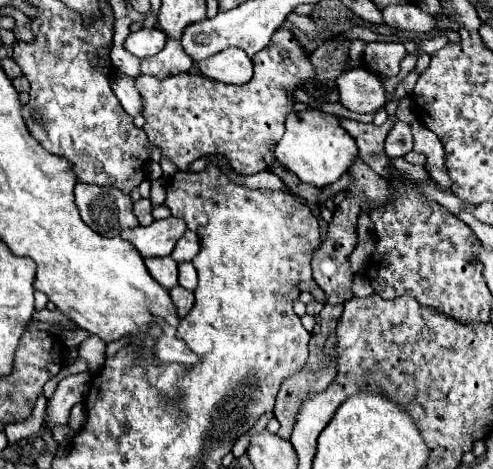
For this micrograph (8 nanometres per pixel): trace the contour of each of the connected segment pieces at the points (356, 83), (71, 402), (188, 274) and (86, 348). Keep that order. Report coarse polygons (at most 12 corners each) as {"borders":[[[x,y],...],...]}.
{"borders":[[[368,69],[344,71],[340,103],[374,113],[386,103],[382,81]],[[92,375],[58,383],[48,399],[46,429],[68,425],[70,409],[84,399]],[[190,261],[178,263],[178,283],[194,291],[196,269]],[[98,335],[80,343],[92,375],[104,365],[106,343]]]}

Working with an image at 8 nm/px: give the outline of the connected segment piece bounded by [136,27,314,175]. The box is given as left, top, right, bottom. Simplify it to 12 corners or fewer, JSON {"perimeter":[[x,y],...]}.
{"perimeter":[[288,29],[254,77],[140,75],[148,139],[180,171],[206,155],[266,171],[314,67]]}

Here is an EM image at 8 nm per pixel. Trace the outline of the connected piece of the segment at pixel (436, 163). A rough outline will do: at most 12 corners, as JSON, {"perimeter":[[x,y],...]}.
{"perimeter":[[420,121],[412,123],[414,151],[438,189],[454,193],[440,139]]}

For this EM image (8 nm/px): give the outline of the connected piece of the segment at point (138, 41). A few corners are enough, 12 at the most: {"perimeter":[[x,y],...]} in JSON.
{"perimeter":[[142,27],[124,47],[140,59],[160,53],[166,35]]}

